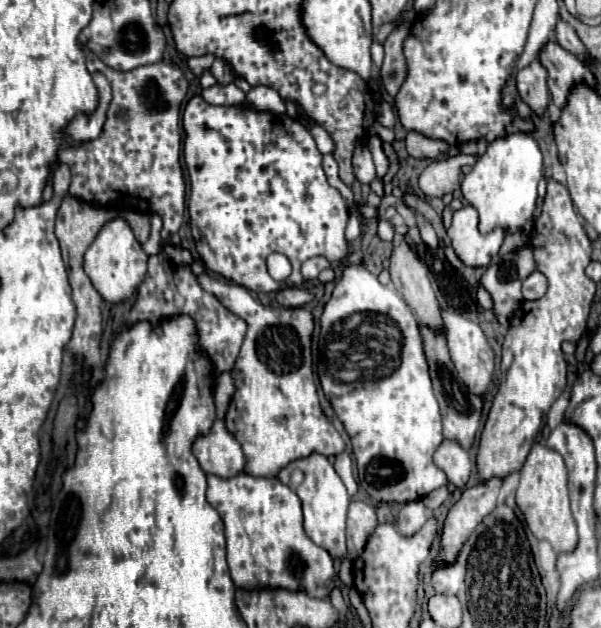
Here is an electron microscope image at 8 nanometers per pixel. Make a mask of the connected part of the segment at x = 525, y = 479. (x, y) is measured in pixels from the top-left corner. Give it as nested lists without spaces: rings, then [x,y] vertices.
[[[534,443],[534,449],[528,453],[520,473],[522,473],[522,477],[520,477],[520,485],[516,489],[516,503],[518,503],[518,509],[524,513],[524,519],[530,527],[530,531],[536,535],[536,539],[548,541],[558,555],[572,553],[578,545],[578,533],[576,533],[576,521],[570,511],[566,465],[564,465],[560,453],[548,449],[540,443]]]

